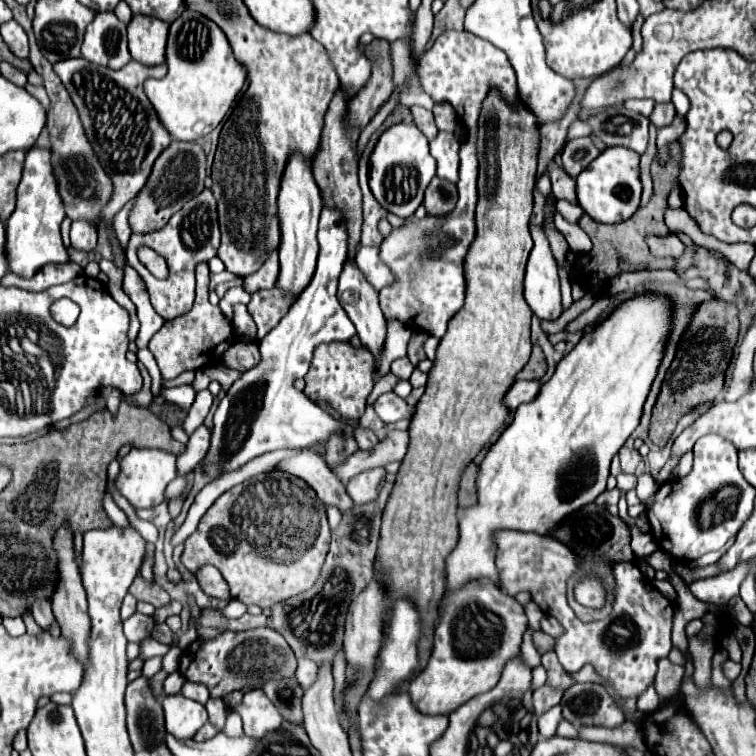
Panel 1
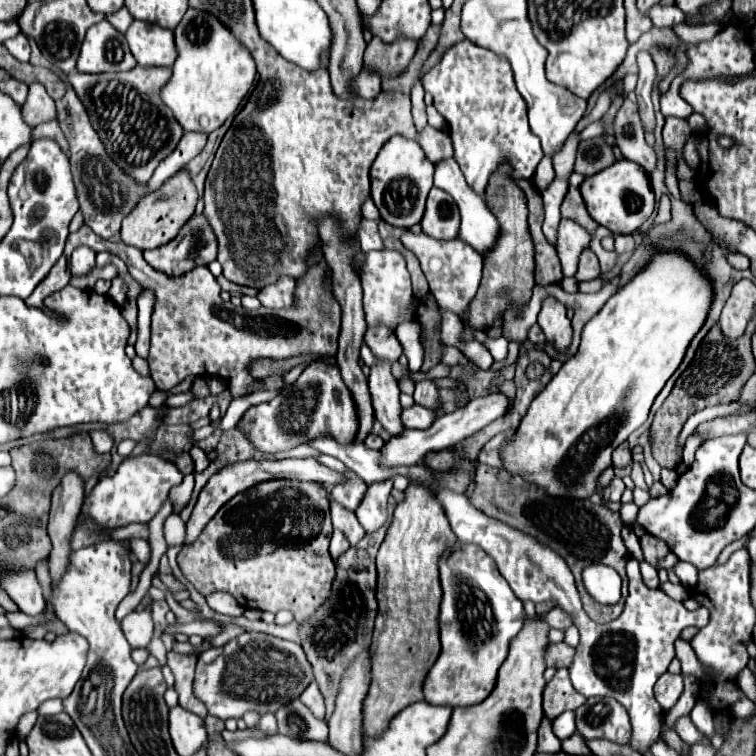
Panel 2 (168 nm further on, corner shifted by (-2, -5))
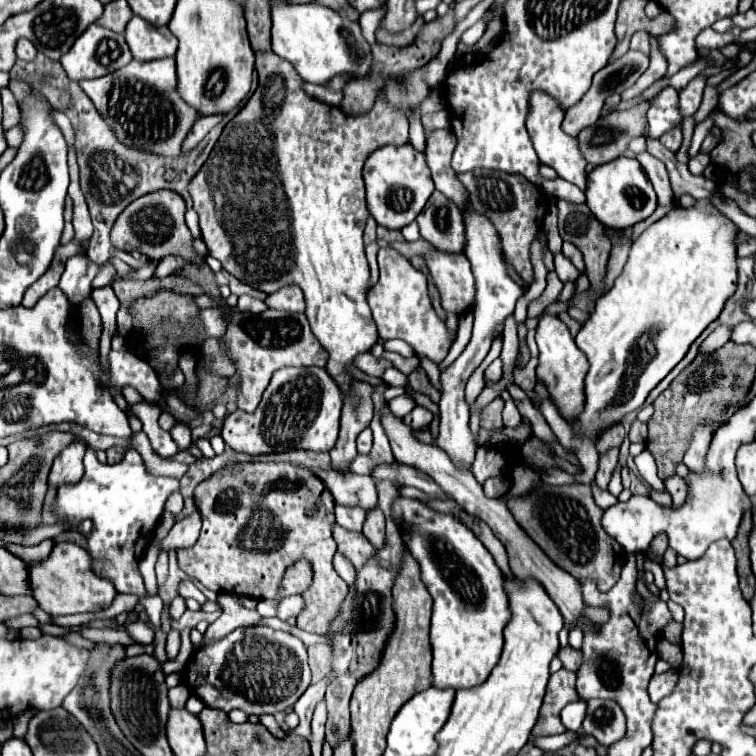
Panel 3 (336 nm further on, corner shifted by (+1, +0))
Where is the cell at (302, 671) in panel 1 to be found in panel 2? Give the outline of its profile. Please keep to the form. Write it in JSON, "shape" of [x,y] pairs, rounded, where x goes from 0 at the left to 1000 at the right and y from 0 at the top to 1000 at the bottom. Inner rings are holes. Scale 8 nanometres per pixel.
{"shape":[[[413,902],[397,921],[397,929],[407,934],[407,939],[421,950],[421,952],[429,952],[429,926],[426,926],[426,918],[418,907],[418,902]]]}

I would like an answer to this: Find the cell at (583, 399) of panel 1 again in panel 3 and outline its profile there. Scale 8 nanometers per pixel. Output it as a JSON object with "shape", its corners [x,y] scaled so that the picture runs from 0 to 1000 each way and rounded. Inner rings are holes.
{"shape":[[[922,266],[917,276],[893,274],[837,319],[824,361],[813,369],[813,377],[790,396],[784,414],[761,446],[761,454],[782,483],[774,501],[774,538],[753,557],[763,575],[790,586],[800,567],[821,560],[829,546],[848,541],[858,517],[906,472],[911,456],[930,435],[951,419],[959,398],[975,382],[972,311],[975,300],[938,266]]]}

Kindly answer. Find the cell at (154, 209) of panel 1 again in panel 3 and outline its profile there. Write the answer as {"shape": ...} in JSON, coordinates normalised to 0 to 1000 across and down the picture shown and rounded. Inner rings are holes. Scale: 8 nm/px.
{"shape":[[[213,250],[179,263],[163,276],[163,284],[155,287],[147,306],[149,324],[163,332],[173,335],[176,329],[181,329],[200,343],[216,343],[237,332],[245,345],[253,343],[253,348],[271,348],[269,343],[258,343],[258,337],[253,337],[253,316],[255,313],[245,298],[245,266],[239,258],[224,250]]]}

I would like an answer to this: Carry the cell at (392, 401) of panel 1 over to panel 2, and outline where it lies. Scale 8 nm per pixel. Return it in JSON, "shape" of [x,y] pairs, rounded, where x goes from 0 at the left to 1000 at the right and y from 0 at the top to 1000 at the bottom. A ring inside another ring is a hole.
{"shape":[[[548,534],[545,540],[532,545],[532,558],[537,566],[566,566],[574,556],[577,556],[574,542],[566,542],[553,534]]]}

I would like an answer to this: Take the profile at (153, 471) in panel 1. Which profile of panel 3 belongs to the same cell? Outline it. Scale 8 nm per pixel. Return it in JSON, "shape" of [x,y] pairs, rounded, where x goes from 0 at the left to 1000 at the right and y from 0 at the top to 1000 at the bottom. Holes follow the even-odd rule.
{"shape":[[[119,590],[115,591],[111,607],[111,626],[110,634],[94,644],[78,644],[75,647],[75,660],[73,660],[73,679],[75,681],[86,681],[86,687],[94,692],[94,697],[99,700],[99,694],[110,687],[120,687],[126,700],[120,708],[115,708],[115,729],[120,731],[123,737],[123,753],[128,761],[134,763],[142,763],[149,769],[152,779],[157,784],[176,784],[176,787],[184,787],[187,790],[187,800],[192,806],[192,811],[205,819],[205,829],[210,832],[213,829],[213,806],[216,806],[216,795],[213,790],[197,790],[192,776],[189,776],[189,763],[187,758],[181,755],[181,747],[189,737],[189,729],[192,724],[197,721],[197,716],[202,713],[202,700],[216,679],[216,668],[218,668],[218,660],[237,647],[237,634],[231,631],[208,631],[208,628],[200,628],[192,618],[192,610],[189,604],[181,599],[176,593],[169,593],[165,599],[165,604],[152,612],[152,615],[134,615],[131,612],[126,595]]]}

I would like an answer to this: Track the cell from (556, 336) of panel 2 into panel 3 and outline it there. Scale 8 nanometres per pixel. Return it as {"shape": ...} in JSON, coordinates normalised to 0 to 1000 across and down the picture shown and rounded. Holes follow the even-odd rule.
{"shape":[[[718,414],[710,430],[710,456],[713,456],[713,483],[710,483],[710,499],[724,509],[729,520],[729,530],[737,536],[739,546],[747,554],[758,554],[771,541],[771,501],[779,491],[779,478],[774,467],[761,456],[750,430],[737,419]]]}

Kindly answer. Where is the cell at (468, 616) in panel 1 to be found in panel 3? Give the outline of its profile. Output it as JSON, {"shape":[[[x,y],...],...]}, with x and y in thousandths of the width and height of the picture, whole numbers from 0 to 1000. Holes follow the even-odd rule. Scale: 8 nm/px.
{"shape":[[[525,657],[520,684],[528,689],[533,716],[554,742],[557,766],[573,790],[573,909],[620,911],[636,906],[660,874],[665,829],[676,819],[663,753],[626,702],[599,681],[578,679],[552,660]]]}

